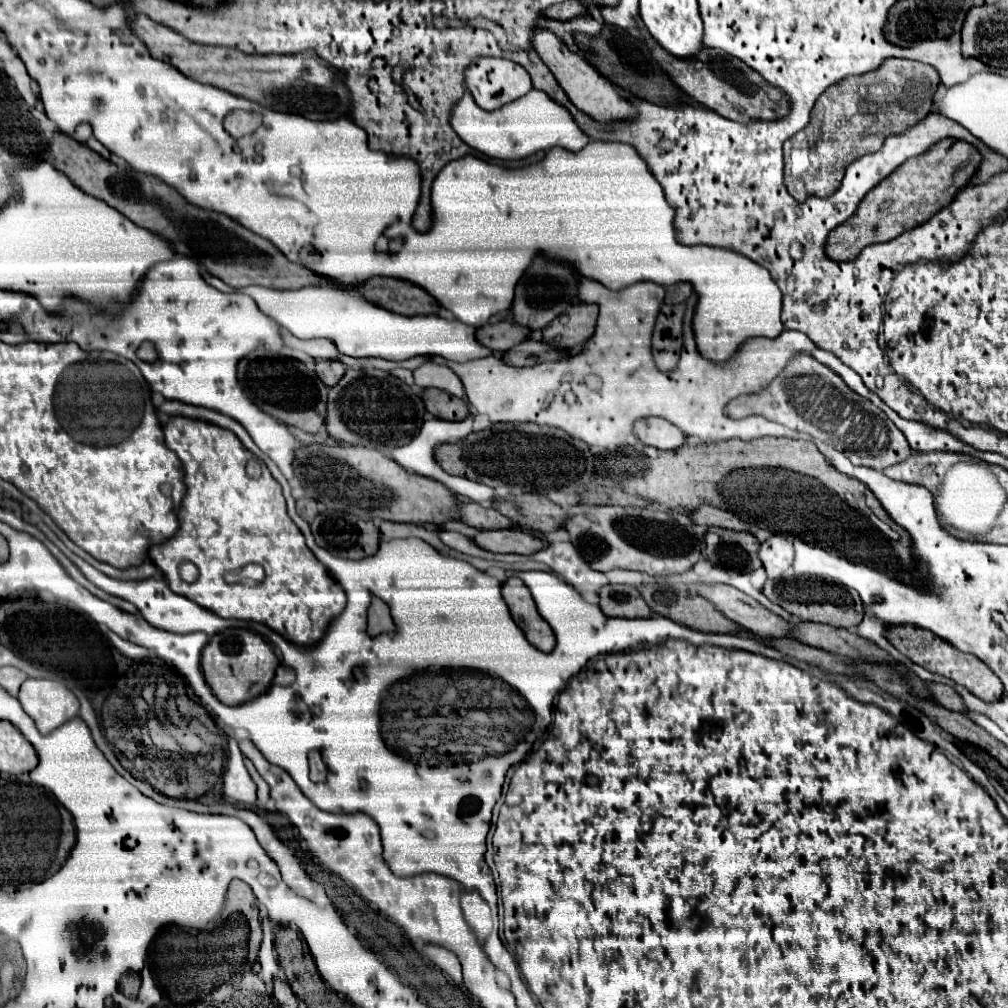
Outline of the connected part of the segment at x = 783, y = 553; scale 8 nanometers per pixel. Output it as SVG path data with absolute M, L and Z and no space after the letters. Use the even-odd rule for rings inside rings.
M774 534L766 542L762 542L758 556L760 556L770 580L784 580L790 576L794 548L792 548L792 542L786 540L784 536Z

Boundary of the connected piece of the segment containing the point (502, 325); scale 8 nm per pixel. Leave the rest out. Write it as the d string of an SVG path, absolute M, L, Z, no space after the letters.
M498 322L498 324L486 324L478 328L476 338L488 346L494 352L504 352L510 350L510 346L518 346L520 342L530 338L530 332L526 326L518 326L516 322Z

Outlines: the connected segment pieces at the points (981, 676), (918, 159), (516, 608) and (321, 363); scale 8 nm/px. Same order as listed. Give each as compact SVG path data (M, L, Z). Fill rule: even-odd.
M890 626L886 632L886 638L912 662L918 662L926 670L936 672L940 676L954 680L956 684L966 686L974 696L982 698L984 702L996 702L1002 698L1004 690L1002 690L1000 678L980 658L974 658L974 654L962 654L960 650L954 650L954 646L950 646L948 642L942 642L942 638L938 638L936 634L930 634L930 630L904 628L902 632L902 626Z
M944 138L926 150L926 154L910 158L862 198L852 218L830 232L826 254L836 262L854 260L866 246L892 240L902 232L924 224L938 210L950 206L958 190L962 190L976 174L980 158L980 152L972 144L954 138Z
M508 578L502 584L502 598L506 600L514 622L520 626L528 642L542 652L550 652L556 644L554 632L546 624L546 620L538 614L526 584L520 578Z
M316 360L316 374L326 386L334 386L342 378L344 366L338 360Z

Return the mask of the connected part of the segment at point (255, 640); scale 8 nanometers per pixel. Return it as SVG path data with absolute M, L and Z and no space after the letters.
M230 628L216 634L206 644L206 648L202 650L200 664L206 676L206 682L210 684L214 694L222 698L224 704L238 706L242 702L250 702L252 698L256 698L258 694L270 688L280 660L274 654L272 644L266 642L260 634L246 628Z

